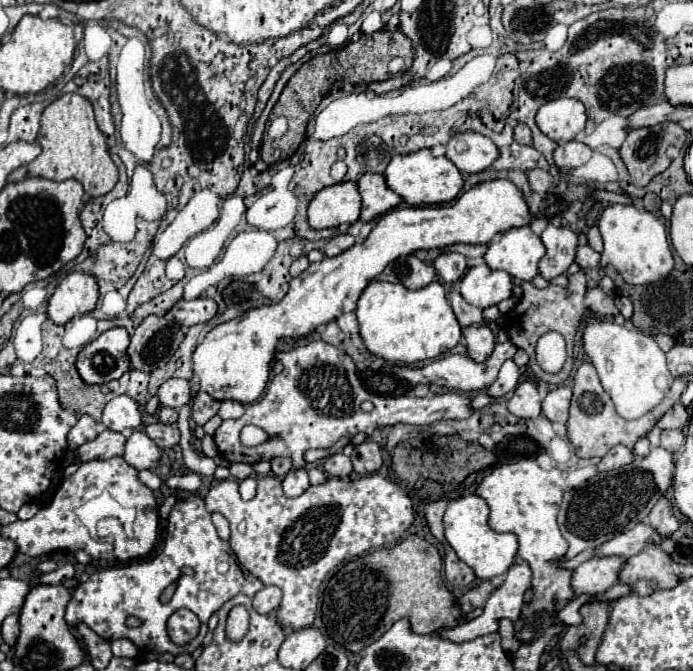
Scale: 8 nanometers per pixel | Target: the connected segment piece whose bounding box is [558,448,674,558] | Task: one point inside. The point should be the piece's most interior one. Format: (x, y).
(613, 501)

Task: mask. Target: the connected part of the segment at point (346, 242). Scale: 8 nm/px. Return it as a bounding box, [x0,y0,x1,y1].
[324,234,354,256]

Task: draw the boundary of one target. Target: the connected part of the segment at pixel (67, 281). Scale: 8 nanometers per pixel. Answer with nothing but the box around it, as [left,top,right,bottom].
[48,272,98,324]

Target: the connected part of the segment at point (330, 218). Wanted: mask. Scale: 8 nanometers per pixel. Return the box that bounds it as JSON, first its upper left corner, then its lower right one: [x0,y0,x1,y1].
[308,182,360,230]

